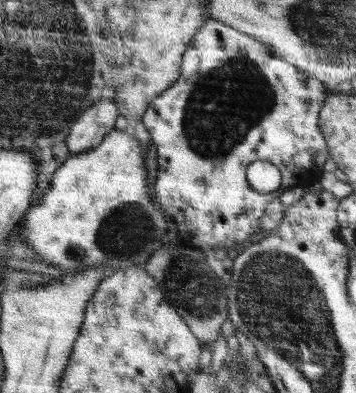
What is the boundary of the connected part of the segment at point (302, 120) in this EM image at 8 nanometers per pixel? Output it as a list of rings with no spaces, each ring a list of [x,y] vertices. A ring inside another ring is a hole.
[[[210,19],[210,23],[196,35],[196,43],[184,55],[182,77],[164,91],[142,117],[144,127],[152,135],[158,155],[156,175],[156,201],[166,209],[180,227],[184,245],[200,247],[210,267],[230,287],[234,263],[228,263],[224,247],[246,245],[250,235],[260,233],[260,217],[268,203],[272,203],[286,187],[308,187],[320,181],[322,165],[326,161],[326,139],[318,131],[318,109],[322,103],[322,83],[300,73],[288,61],[280,61],[274,49],[266,43],[244,35],[240,29],[224,21]],[[256,161],[274,163],[280,173],[280,187],[272,193],[260,193],[248,183],[248,169]]]

